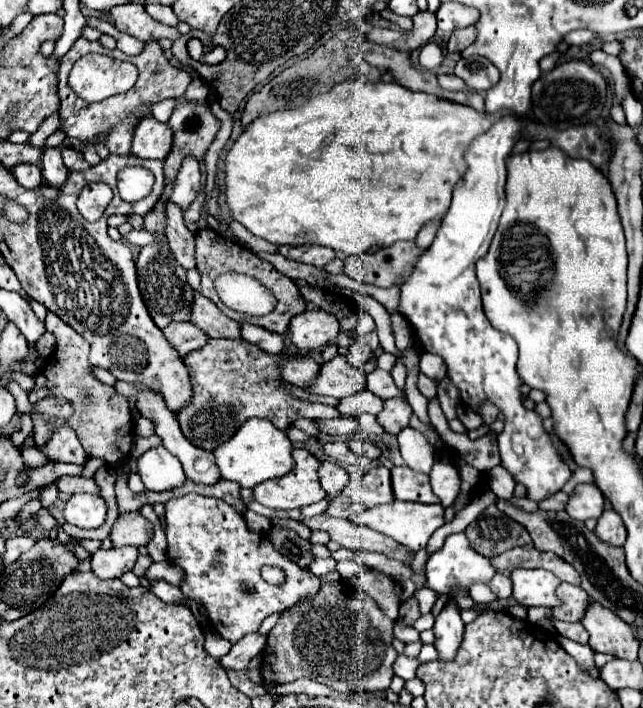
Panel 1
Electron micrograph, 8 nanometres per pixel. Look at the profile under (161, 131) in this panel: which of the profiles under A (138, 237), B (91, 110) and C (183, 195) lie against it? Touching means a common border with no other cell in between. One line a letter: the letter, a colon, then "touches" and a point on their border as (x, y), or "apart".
A: apart
B: touches (134, 130)
C: apart

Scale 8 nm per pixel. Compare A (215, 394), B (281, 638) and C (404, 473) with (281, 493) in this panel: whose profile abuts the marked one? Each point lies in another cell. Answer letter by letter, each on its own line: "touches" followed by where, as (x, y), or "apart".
A: apart
B: apart
C: apart

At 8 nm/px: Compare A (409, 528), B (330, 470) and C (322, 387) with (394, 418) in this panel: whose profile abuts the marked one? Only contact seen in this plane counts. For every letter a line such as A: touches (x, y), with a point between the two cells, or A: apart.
A: apart
B: apart
C: apart

